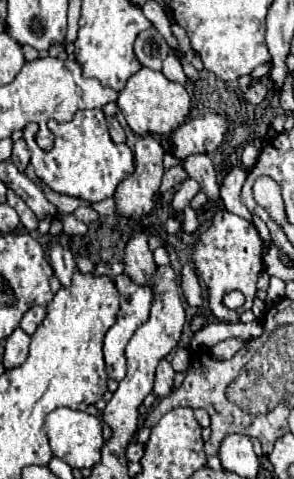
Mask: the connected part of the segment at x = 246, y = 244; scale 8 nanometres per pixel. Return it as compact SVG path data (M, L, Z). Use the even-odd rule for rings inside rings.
M217 210L211 214L209 224L205 230L199 232L195 250L193 250L193 264L199 278L205 282L209 290L209 308L213 316L221 322L239 322L239 316L245 310L251 310L255 300L255 284L259 274L265 270L263 262L263 240L255 226L227 210ZM239 290L245 294L245 304L239 310L227 310L221 300L225 292Z

